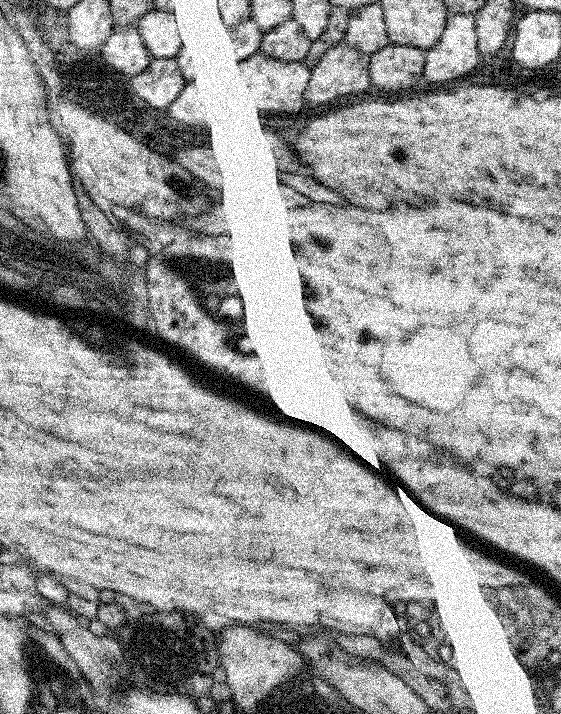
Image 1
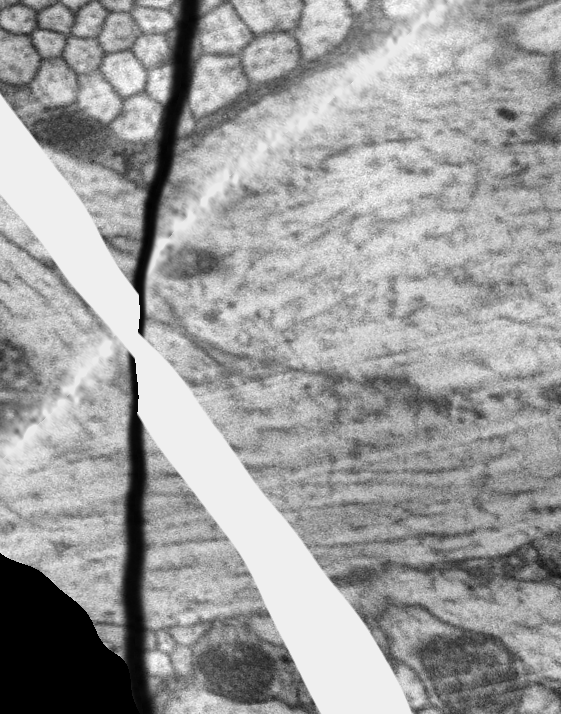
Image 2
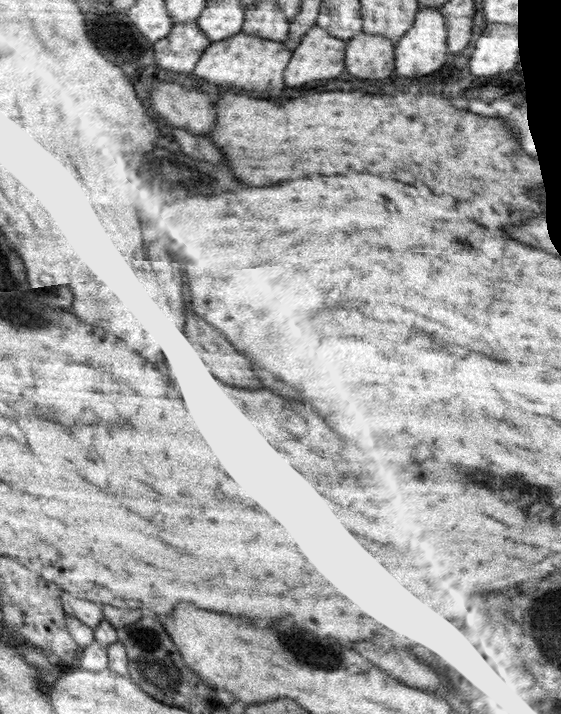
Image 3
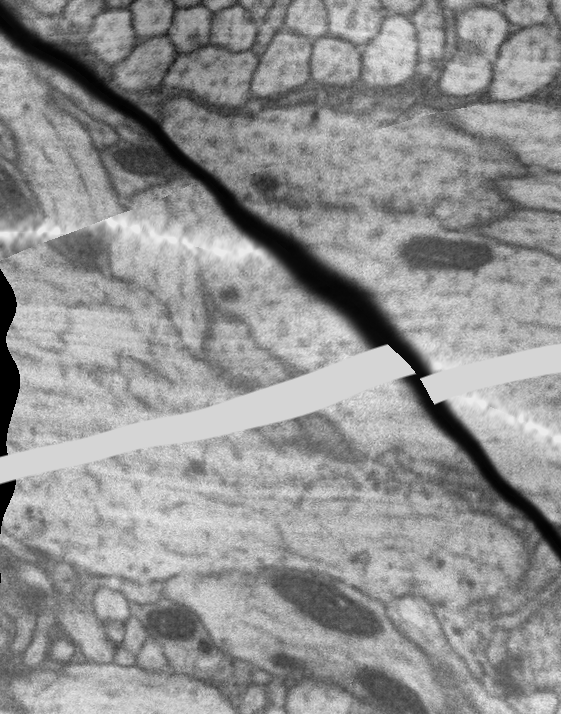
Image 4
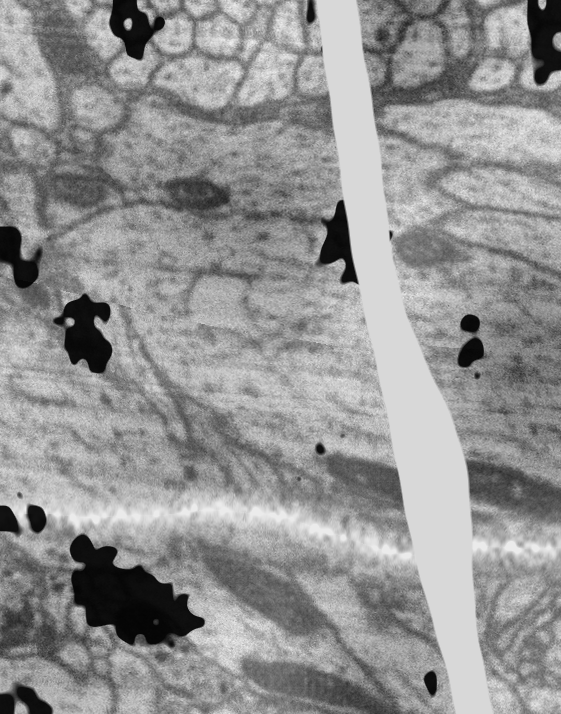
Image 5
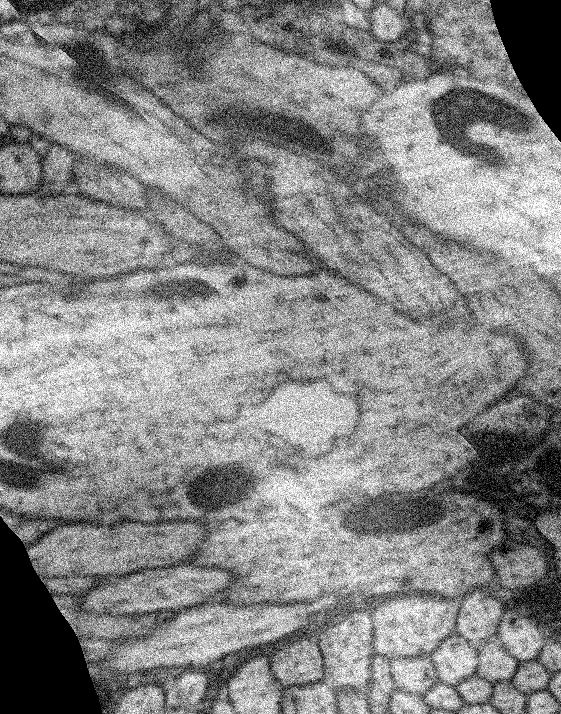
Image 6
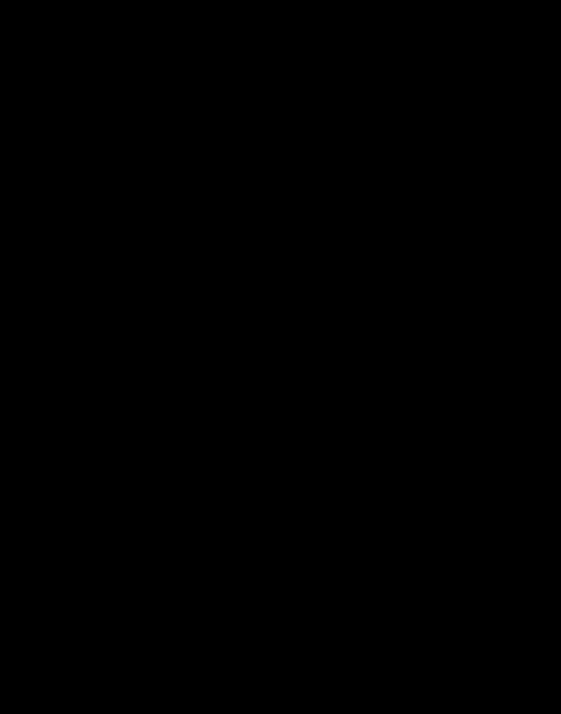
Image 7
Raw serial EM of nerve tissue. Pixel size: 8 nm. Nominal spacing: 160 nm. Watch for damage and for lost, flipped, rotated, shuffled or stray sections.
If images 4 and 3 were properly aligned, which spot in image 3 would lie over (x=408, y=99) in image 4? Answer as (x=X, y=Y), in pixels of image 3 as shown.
(x=436, y=85)

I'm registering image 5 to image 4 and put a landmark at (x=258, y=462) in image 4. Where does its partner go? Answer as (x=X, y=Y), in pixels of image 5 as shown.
(x=209, y=463)

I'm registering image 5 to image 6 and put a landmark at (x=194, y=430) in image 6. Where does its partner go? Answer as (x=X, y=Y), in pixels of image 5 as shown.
(x=341, y=329)

